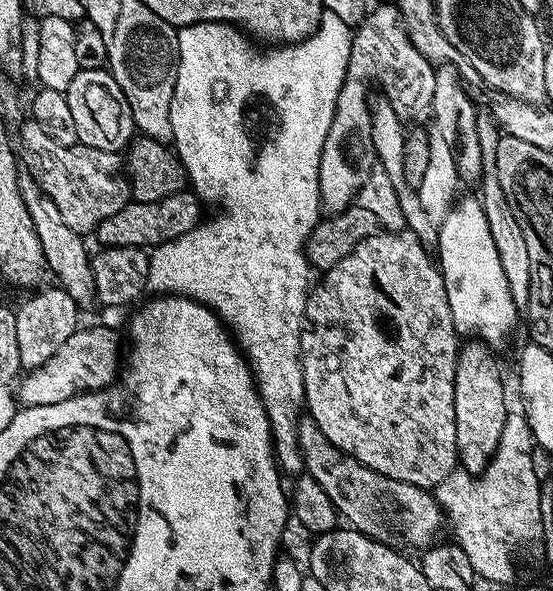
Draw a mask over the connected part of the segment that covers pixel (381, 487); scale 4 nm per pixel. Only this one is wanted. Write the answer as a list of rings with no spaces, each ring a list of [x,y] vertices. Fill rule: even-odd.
[[[299,419],[298,445],[302,451],[305,475],[320,482],[324,494],[332,498],[337,515],[349,527],[383,542],[389,541],[393,532],[398,532],[404,543],[417,550],[425,550],[439,539],[438,531],[442,524],[444,528],[444,513],[433,491],[381,476],[379,472],[364,467],[356,458],[345,456],[339,448],[332,446],[332,442],[328,442],[328,438],[324,438],[324,434],[320,434],[312,419]]]

